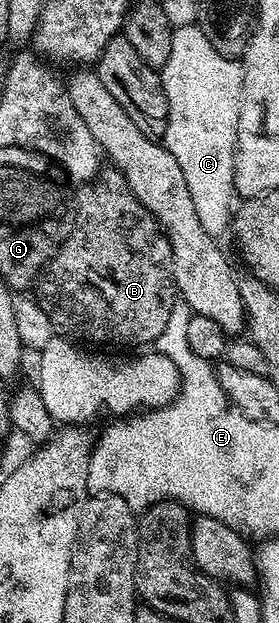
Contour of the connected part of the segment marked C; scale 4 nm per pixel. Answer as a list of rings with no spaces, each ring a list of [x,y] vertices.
[[[189,25],[187,27],[174,28],[171,38],[170,57],[164,63],[161,73],[161,81],[164,86],[164,94],[167,96],[168,102],[168,122],[165,127],[165,133],[161,137],[161,142],[169,153],[173,154],[179,168],[183,171],[183,178],[187,183],[187,190],[190,191],[191,202],[195,205],[195,214],[198,215],[199,222],[203,225],[203,230],[207,234],[211,234],[215,238],[221,237],[220,235],[228,231],[232,223],[233,206],[230,206],[232,200],[235,200],[234,182],[234,154],[237,151],[237,134],[238,134],[238,114],[241,109],[241,96],[242,96],[242,63],[235,58],[227,57],[219,54],[211,42],[208,41],[207,36],[203,34],[200,27],[197,25]]]

